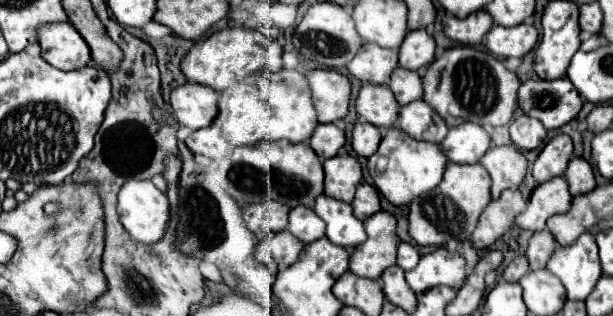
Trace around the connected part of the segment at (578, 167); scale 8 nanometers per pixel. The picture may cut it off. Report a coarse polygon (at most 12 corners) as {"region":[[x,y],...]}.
{"region":[[572,158],[564,172],[572,196],[596,186],[592,166]]}

